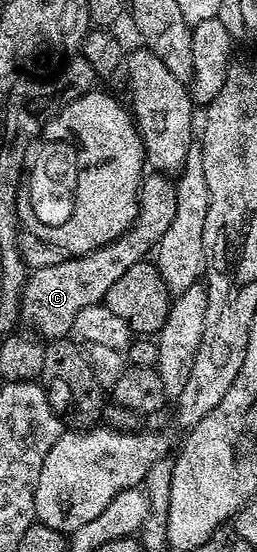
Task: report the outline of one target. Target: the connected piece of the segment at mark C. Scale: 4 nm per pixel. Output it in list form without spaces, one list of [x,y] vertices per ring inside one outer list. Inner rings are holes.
[[[151,173],[144,178],[143,182],[139,184],[139,198],[137,200],[138,211],[135,217],[134,223],[131,224],[130,227],[127,228],[125,233],[121,233],[117,236],[117,238],[112,241],[112,243],[106,243],[103,247],[98,247],[97,249],[93,249],[88,253],[88,255],[81,255],[78,257],[65,257],[61,263],[61,265],[45,265],[45,269],[37,269],[36,271],[31,271],[27,277],[27,283],[23,287],[22,292],[19,296],[19,306],[17,308],[18,314],[21,316],[22,322],[23,319],[28,323],[30,330],[32,332],[38,333],[44,340],[50,341],[52,339],[61,339],[67,336],[70,336],[75,329],[75,322],[77,321],[77,313],[81,313],[81,309],[85,309],[89,305],[93,305],[94,303],[103,303],[107,298],[107,293],[109,291],[110,286],[114,284],[114,282],[118,281],[119,278],[125,274],[128,269],[133,265],[137,265],[138,263],[144,262],[154,252],[155,248],[159,246],[159,242],[161,241],[161,237],[165,237],[165,229],[169,229],[169,225],[173,222],[173,213],[177,213],[177,193],[175,192],[175,183],[172,182],[168,176],[160,175],[158,173]]]

